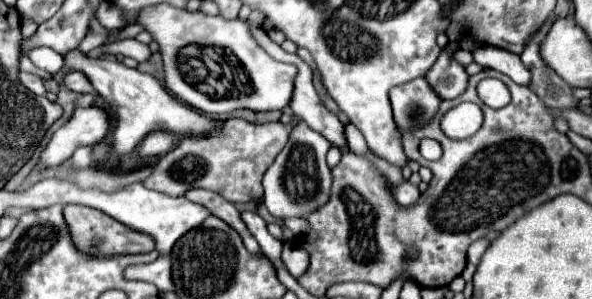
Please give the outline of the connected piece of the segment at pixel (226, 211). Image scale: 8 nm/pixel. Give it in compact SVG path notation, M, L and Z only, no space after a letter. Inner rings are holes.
M190 189L190 191L186 193L186 197L188 197L190 201L196 201L198 205L204 205L214 217L220 217L220 219L222 219L224 223L228 223L234 231L238 231L238 235L242 237L242 241L244 241L244 245L246 245L248 251L252 251L254 255L264 255L264 253L260 253L260 245L256 245L256 241L252 241L252 233L248 233L244 221L240 219L238 209L236 209L230 201L222 199L222 197L220 197L218 193L214 193L214 191L206 191L206 189Z

